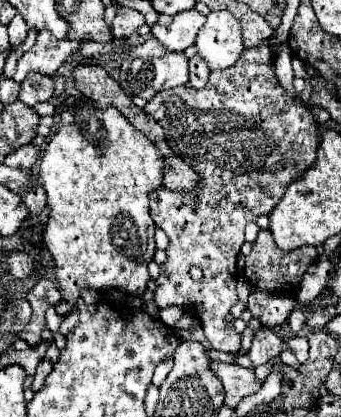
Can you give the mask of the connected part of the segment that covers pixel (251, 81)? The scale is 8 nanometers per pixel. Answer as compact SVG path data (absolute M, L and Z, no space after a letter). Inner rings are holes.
M268 39L262 41L260 45L256 47L246 47L240 55L240 59L236 61L236 65L224 69L224 71L212 71L210 73L210 79L206 83L204 89L190 89L188 85L182 85L182 87L174 87L174 89L166 89L162 93L156 93L148 103L146 103L146 115L150 115L152 119L156 119L162 129L164 129L164 135L166 135L166 141L168 145L172 147L172 151L182 157L182 161L186 161L196 173L198 173L198 187L190 193L190 195L180 195L178 191L170 191L166 189L164 185L160 189L154 189L150 191L150 215L154 219L154 223L168 235L170 239L170 245L166 247L166 255L168 259L162 263L162 273L160 277L156 279L156 291L154 291L154 301L156 305L162 309L162 307L168 307L168 305L182 305L188 315L196 317L200 323L202 323L202 329L204 329L204 335L210 343L212 349L218 349L218 351L228 351L228 353L236 353L240 351L240 335L234 331L234 325L232 325L232 319L230 319L230 307L238 301L236 297L236 261L238 261L238 253L240 253L240 247L244 243L244 227L246 223L250 221L256 221L258 215L268 215L270 209L282 199L286 187L296 181L306 169L310 169L312 161L316 159L316 149L318 149L318 129L316 129L316 121L312 117L312 113L304 107L304 105L294 105L294 101L290 101L290 97L286 97L286 93L282 93L282 89L278 89L278 81L274 81L274 71L272 71L272 61L264 63L264 51L268 47ZM196 265L202 269L204 277L200 281L192 281L190 277L190 267Z

